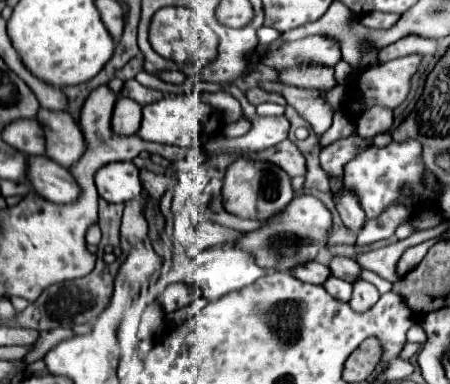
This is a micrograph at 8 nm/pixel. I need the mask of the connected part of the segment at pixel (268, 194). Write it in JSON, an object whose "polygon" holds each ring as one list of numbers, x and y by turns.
{"polygon":[[237,157,235,163,227,169,223,179,223,205,227,213,233,213,243,219,267,221,273,215,279,215,283,207,293,199,291,177,285,175,279,167,269,167,269,163,245,163,245,159]]}

